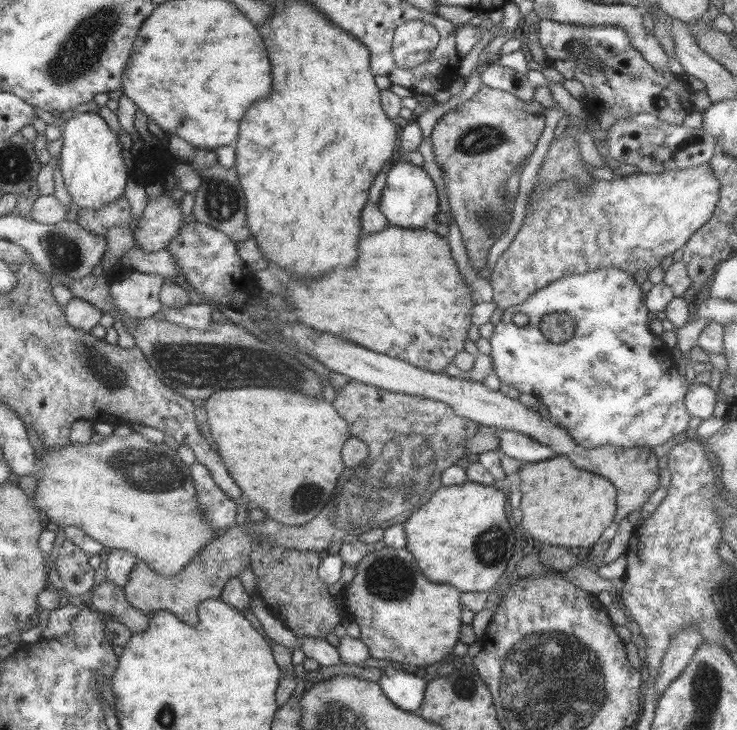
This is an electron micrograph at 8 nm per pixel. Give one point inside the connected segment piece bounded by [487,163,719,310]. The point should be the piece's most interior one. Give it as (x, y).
(631, 223)

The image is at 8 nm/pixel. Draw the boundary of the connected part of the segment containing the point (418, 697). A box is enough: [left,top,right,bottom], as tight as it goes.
[377,664,426,713]

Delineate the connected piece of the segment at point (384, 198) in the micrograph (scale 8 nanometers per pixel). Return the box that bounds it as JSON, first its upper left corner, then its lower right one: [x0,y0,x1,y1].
[377,159,443,229]

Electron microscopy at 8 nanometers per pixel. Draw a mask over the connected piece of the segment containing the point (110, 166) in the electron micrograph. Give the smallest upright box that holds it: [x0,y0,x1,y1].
[58,113,129,210]

